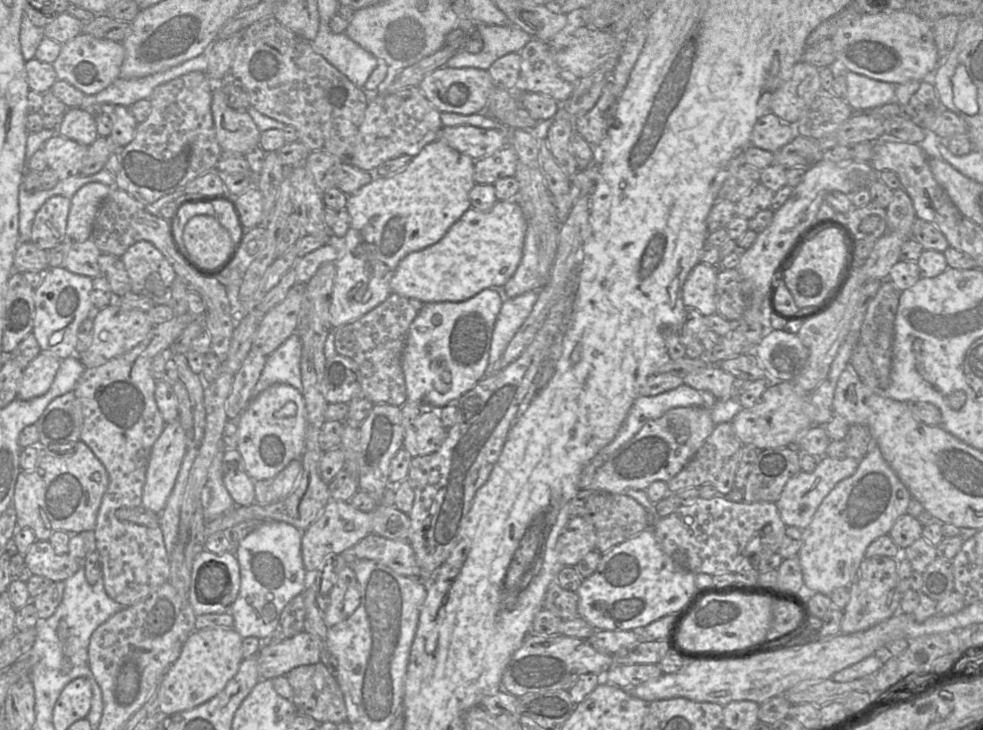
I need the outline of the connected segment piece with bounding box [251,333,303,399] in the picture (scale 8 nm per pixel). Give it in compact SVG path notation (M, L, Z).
M294 333L267 356L260 378L252 390L251 399L276 383L291 385L302 394L301 352L301 340Z

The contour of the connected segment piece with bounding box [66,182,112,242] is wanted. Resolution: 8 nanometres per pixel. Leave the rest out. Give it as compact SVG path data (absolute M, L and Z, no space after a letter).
M90 182L73 195L66 228L67 239L84 242L91 238L98 207L111 190L112 187L101 182Z

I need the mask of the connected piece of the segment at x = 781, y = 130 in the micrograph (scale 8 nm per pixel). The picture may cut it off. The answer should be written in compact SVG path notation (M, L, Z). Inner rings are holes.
M767 112L755 123L751 134L752 145L775 153L796 135L794 124L786 123L772 112Z

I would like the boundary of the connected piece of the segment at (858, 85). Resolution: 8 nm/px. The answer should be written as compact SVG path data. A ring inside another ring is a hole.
M844 71L847 83L846 101L854 111L871 110L895 100L896 84Z

